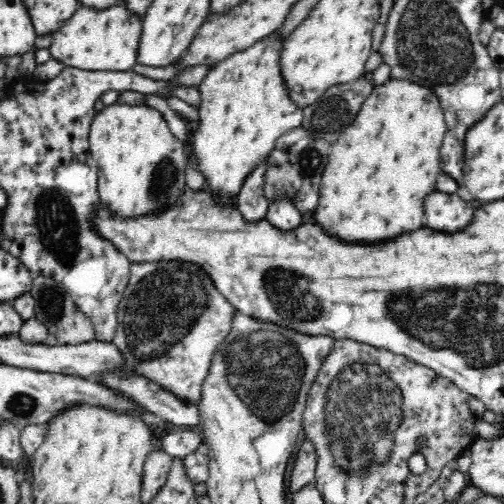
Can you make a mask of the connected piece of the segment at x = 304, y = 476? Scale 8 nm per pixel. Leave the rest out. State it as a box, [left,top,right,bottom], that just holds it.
[288,438,316,494]

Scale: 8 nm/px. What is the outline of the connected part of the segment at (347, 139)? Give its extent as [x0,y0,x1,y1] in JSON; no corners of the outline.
[314,77,447,238]

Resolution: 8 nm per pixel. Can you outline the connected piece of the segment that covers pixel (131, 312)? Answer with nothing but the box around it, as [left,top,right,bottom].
[113,262,232,404]

